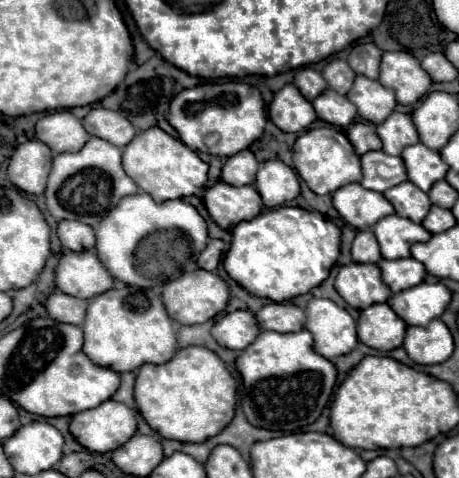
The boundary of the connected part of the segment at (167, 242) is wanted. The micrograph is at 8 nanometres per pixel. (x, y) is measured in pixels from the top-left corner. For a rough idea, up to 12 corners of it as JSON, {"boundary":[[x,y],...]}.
{"boundary":[[127,196],[97,228],[111,276],[153,288],[209,236],[187,200]]}

